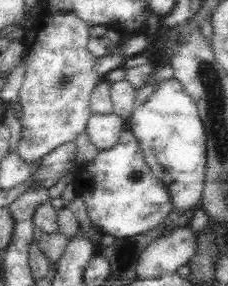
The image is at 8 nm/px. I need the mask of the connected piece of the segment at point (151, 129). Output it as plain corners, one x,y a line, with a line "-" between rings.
175,78
163,80
144,104
134,108
127,126
133,131
151,171
167,186
173,208
198,210
207,164
205,127
197,112
197,103
193,102
181,82

